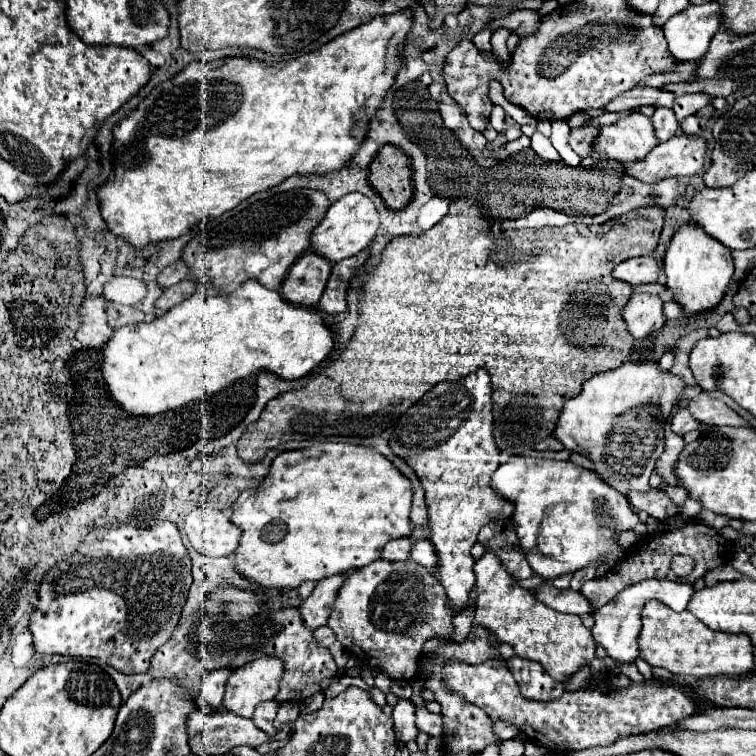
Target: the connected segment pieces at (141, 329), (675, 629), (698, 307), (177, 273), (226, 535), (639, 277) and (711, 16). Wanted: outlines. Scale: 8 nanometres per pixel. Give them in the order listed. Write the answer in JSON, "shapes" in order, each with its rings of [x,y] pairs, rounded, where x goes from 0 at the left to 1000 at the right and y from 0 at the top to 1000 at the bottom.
{"shapes":[[[[331,369],[304,390],[275,390],[259,385],[243,401],[235,401],[201,427],[164,430],[135,459],[135,501],[146,528],[169,549],[209,549],[270,528],[312,501],[333,493],[360,491],[373,501],[397,501],[410,493],[442,462],[442,440],[426,427],[426,417],[413,409],[392,406],[370,393],[368,385],[347,380]]],[[[857,795],[849,806],[849,835],[844,840],[847,869],[860,882],[884,885],[892,893],[984,896],[997,885],[997,856],[987,840],[950,837],[937,832],[913,808],[894,811],[873,795]]],[[[902,298],[902,303],[889,313],[881,340],[878,340],[878,364],[881,380],[889,385],[892,398],[902,403],[902,414],[907,419],[926,417],[931,411],[942,411],[963,385],[963,374],[968,369],[971,351],[966,329],[937,313],[926,300]]],[[[233,345],[233,348],[228,348],[228,351],[222,351],[212,364],[209,364],[209,377],[214,380],[214,382],[220,382],[220,380],[228,380],[230,374],[235,374],[235,372],[241,372],[241,369],[246,369],[251,364],[251,358],[249,358],[249,353],[243,353],[243,348],[241,345]]],[[[262,671],[243,687],[243,702],[254,724],[275,737],[302,737],[317,716],[317,700],[288,673]]],[[[836,340],[823,345],[812,353],[810,364],[817,372],[828,372],[833,377],[849,377],[849,374],[868,374],[873,361],[870,348],[862,340]]],[[[931,4],[931,7],[910,7],[907,15],[899,15],[884,25],[876,36],[878,49],[884,54],[884,67],[897,81],[921,81],[937,65],[942,46],[952,38],[952,7],[950,4]]]]}

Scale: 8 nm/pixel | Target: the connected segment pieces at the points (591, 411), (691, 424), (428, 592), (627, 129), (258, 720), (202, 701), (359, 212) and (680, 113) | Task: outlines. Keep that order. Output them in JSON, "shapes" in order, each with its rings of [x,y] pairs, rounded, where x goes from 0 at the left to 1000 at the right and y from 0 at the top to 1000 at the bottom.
{"shapes":[[[[825,480],[812,491],[786,496],[772,507],[772,515],[765,525],[757,525],[746,533],[733,578],[746,589],[746,594],[775,602],[786,612],[780,623],[794,628],[799,639],[823,655],[831,655],[831,649],[857,649],[857,634],[865,623],[865,612],[878,597],[878,562],[892,541],[894,525],[905,515],[905,504],[897,496],[876,493],[870,480]]],[[[897,541],[894,546],[892,546],[892,552],[889,552],[889,570],[892,573],[897,573],[897,575],[907,575],[910,570],[915,570],[915,567],[923,567],[926,565],[926,560],[910,546],[910,541]]],[[[500,739],[458,761],[447,779],[434,829],[476,877],[511,888],[521,901],[542,901],[553,896],[561,851],[598,835],[598,808],[590,803],[587,776],[582,776],[566,753],[545,739],[526,745]]],[[[839,147],[810,165],[794,168],[783,192],[794,210],[812,210],[831,218],[852,210],[870,192],[870,184],[862,173],[860,155]]],[[[362,925],[360,927],[349,927],[349,930],[344,930],[339,935],[333,954],[339,956],[339,962],[344,962],[347,967],[352,967],[354,972],[362,972],[365,964],[360,959],[360,954],[365,948],[365,940],[368,940],[368,927],[362,927]]],[[[288,885],[288,888],[280,888],[275,896],[272,896],[272,903],[270,903],[270,911],[265,917],[265,922],[259,925],[262,930],[262,938],[267,940],[291,940],[294,938],[294,922],[296,922],[296,906],[299,906],[299,898],[304,896],[304,885]]],[[[460,255],[450,266],[444,266],[434,274],[423,298],[418,298],[413,303],[410,324],[418,337],[434,343],[437,348],[447,348],[463,337],[476,335],[479,329],[484,329],[489,324],[489,319],[495,316],[500,300],[503,300],[503,287],[495,276],[495,269],[479,255]]],[[[915,123],[915,126],[899,126],[894,128],[894,136],[889,142],[889,147],[894,149],[897,160],[902,160],[905,155],[910,155],[913,149],[929,144],[931,139],[939,136],[939,128],[931,126],[931,123]]]]}

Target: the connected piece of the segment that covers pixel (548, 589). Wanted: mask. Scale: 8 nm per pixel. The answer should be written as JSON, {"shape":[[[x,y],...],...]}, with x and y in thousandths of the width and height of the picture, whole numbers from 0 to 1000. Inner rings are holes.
{"shape":[[[728,769],[712,774],[709,779],[704,779],[709,792],[714,792],[714,798],[720,795],[722,803],[733,806],[733,808],[741,808],[741,811],[759,811],[759,813],[783,813],[786,811],[786,803],[772,792],[770,784],[762,784],[757,779],[749,779],[749,782],[741,782],[735,779]]]}

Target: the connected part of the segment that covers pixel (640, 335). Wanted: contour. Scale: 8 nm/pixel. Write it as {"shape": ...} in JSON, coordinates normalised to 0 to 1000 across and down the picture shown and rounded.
{"shape":[[[839,388],[828,401],[823,419],[828,425],[828,435],[839,448],[852,448],[862,438],[870,438],[878,430],[876,396],[860,388]]]}

